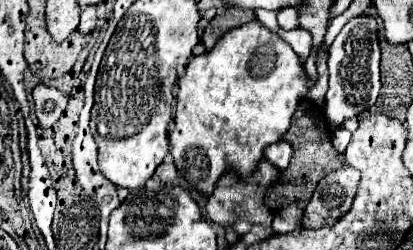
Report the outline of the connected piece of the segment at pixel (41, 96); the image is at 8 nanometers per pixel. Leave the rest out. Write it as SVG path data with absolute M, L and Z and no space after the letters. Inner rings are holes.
M38 83L34 87L32 97L34 97L34 105L36 105L36 117L38 117L40 125L44 125L44 127L54 125L60 119L60 115L64 113L66 103L68 103L68 97L60 89L44 85L44 83Z

